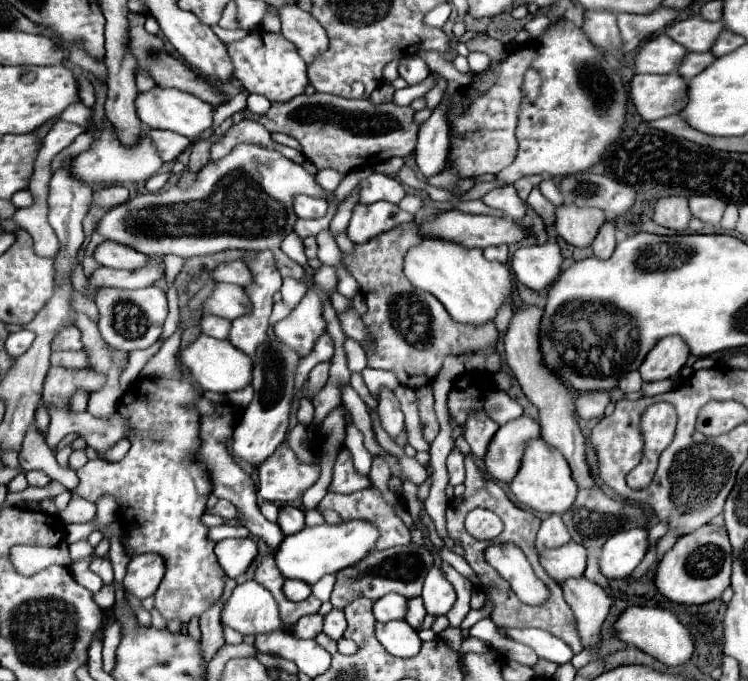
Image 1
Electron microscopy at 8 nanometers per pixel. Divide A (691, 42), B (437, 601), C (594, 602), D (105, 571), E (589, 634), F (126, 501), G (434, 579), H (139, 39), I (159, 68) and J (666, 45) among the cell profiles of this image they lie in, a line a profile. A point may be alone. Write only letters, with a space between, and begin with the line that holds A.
A
B G
C E
D
F
H I
J

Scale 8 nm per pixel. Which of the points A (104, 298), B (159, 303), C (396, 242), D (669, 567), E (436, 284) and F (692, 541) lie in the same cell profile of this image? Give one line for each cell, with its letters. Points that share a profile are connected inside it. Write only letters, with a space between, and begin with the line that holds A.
A B
C
D F
E

